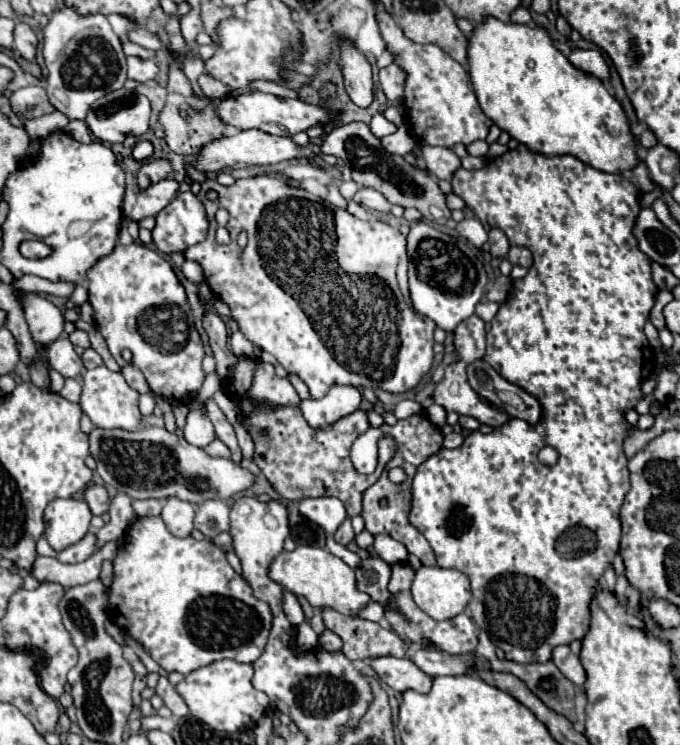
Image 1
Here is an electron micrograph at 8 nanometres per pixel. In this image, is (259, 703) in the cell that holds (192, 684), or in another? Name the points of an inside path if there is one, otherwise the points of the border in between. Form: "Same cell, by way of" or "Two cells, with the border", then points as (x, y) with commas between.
Same cell, by way of (226, 703)

